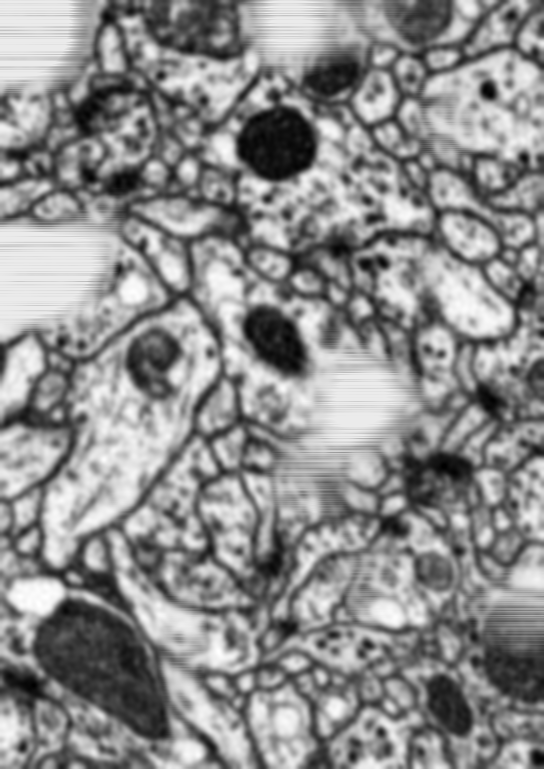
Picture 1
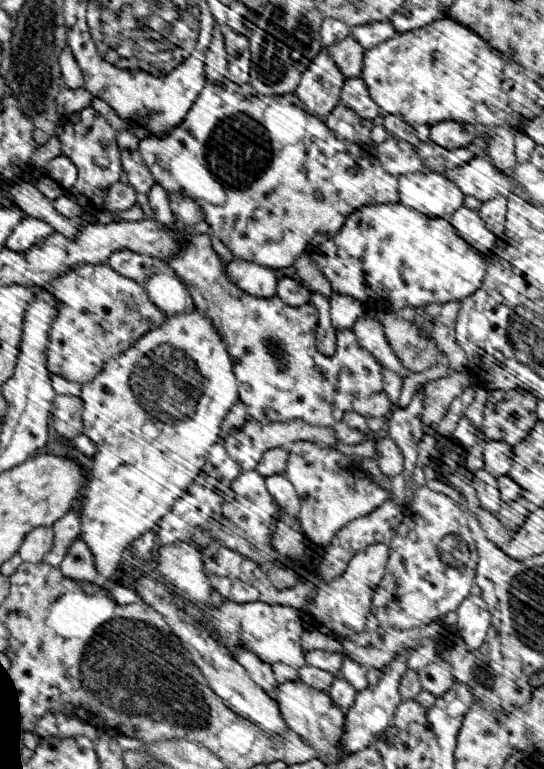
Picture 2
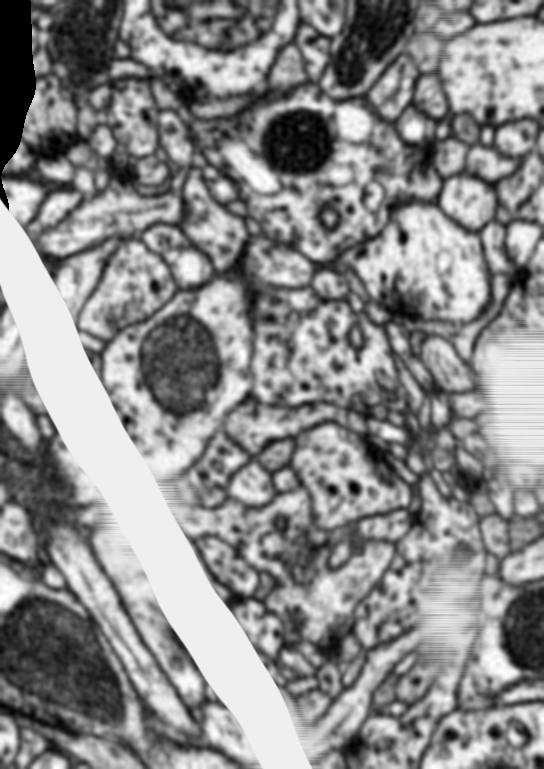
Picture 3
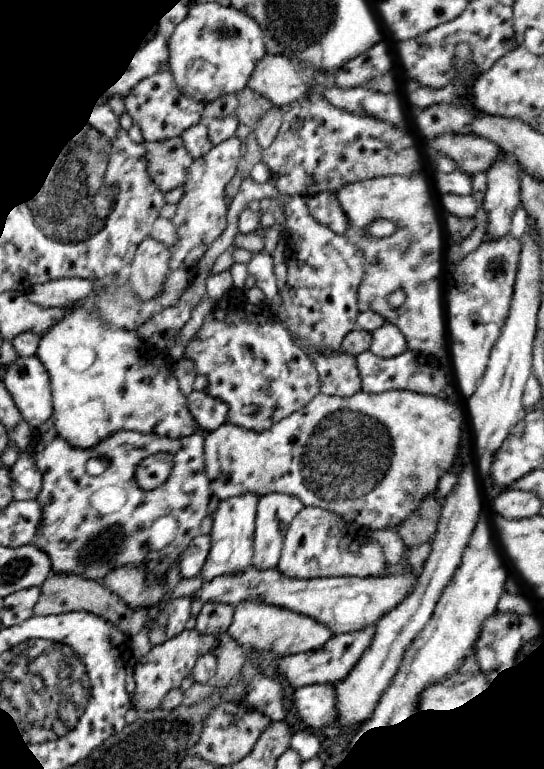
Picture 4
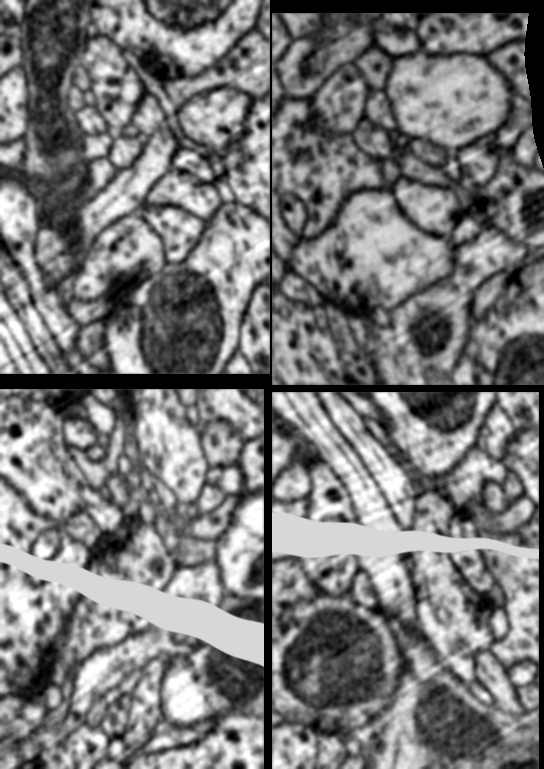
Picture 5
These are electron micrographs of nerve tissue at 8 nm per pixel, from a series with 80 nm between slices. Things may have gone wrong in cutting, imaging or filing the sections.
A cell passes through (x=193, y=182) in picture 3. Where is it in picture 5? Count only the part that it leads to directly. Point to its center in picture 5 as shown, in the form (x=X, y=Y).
(x=180, y=189)

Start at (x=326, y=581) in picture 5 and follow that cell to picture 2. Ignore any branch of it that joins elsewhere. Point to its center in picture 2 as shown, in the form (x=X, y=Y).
(x=78, y=565)

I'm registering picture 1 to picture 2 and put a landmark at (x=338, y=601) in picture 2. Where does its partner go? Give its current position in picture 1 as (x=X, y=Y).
(x=305, y=601)

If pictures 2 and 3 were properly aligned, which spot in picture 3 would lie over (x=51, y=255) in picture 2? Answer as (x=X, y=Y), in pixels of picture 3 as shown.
(x=88, y=225)

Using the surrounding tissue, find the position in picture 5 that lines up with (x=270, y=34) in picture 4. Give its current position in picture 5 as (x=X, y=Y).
(x=244, y=597)

